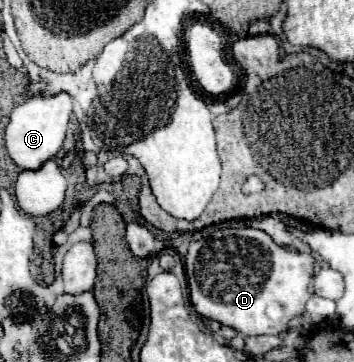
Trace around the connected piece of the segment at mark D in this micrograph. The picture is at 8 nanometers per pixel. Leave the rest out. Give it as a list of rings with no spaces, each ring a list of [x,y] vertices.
[[[222,228],[212,236],[196,240],[188,246],[184,272],[190,288],[190,300],[202,318],[216,320],[242,332],[244,336],[280,336],[286,332],[288,322],[306,310],[306,302],[312,296],[308,284],[314,276],[314,258],[306,252],[292,252],[284,246],[278,246],[266,232],[258,228]]]

